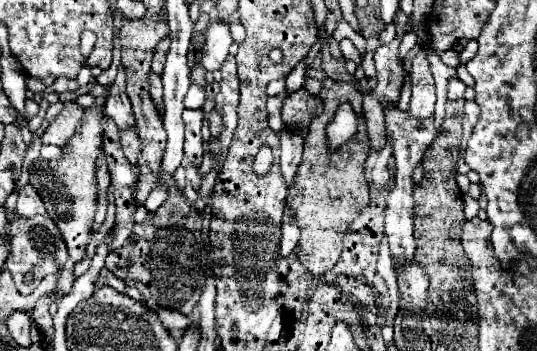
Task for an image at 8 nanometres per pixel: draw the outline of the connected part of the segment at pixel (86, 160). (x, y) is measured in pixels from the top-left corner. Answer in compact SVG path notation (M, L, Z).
M96 99L94 107L88 107L84 113L84 123L76 129L76 135L68 141L64 147L64 159L60 161L46 161L40 165L40 159L32 161L28 167L30 173L30 183L36 187L40 193L48 215L52 221L56 221L58 229L62 231L62 237L68 245L70 259L78 263L84 257L84 249L88 245L88 233L94 221L96 213L96 179L94 179L94 169L96 169L96 159L100 157L100 147L102 147L102 129L104 129L104 99Z

